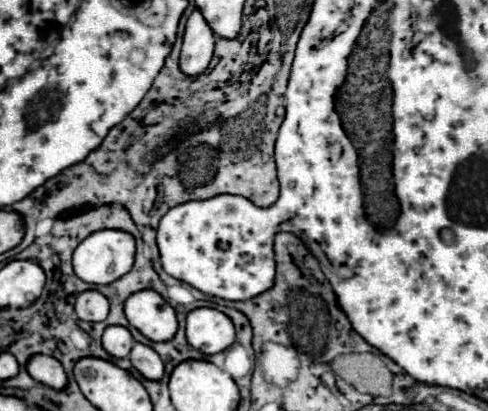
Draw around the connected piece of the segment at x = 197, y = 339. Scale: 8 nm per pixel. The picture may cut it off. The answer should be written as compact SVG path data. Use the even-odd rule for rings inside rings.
M193 309L187 315L187 341L191 341L191 345L201 353L213 355L233 345L235 325L217 309Z

